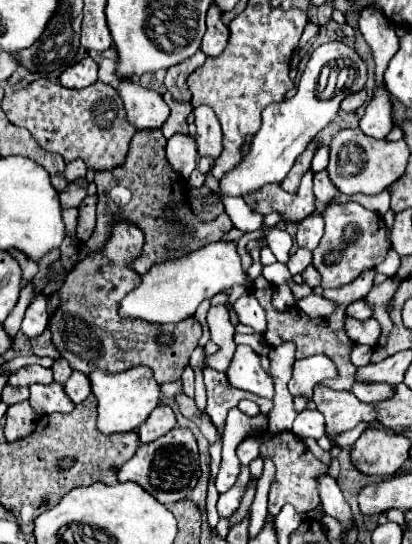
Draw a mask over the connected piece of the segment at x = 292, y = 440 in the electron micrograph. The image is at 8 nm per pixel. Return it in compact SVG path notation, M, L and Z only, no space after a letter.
M276 432L268 434L260 444L260 458L272 458L276 466L276 476L268 492L268 514L276 516L284 504L292 504L298 512L310 512L320 504L318 496L318 478L328 470L324 462L320 462L304 442L292 432Z

